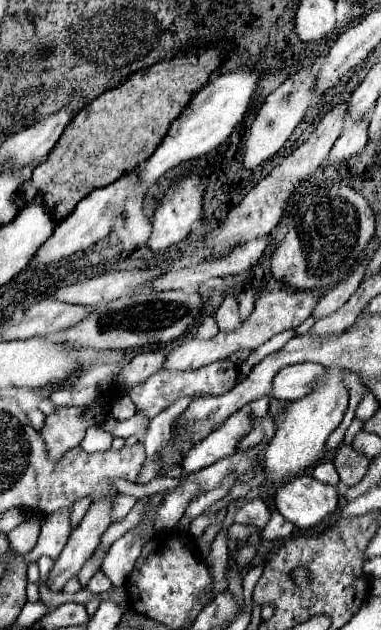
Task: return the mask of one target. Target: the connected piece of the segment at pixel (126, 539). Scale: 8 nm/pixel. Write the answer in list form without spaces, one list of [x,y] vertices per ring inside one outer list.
[[[129,530],[119,540],[115,540],[107,550],[101,570],[113,584],[125,584],[125,578],[129,576],[137,556],[141,554],[143,548],[141,540],[143,538],[141,534],[137,534],[137,530]]]

